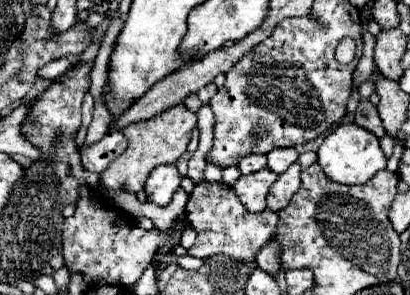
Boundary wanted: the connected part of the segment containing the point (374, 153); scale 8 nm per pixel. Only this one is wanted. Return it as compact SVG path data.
M341 123L337 125L323 141L323 145L317 151L319 165L337 183L345 185L361 185L367 183L377 171L383 171L387 167L387 155L383 153L379 139L373 133L367 133L367 129L355 125L355 123Z

